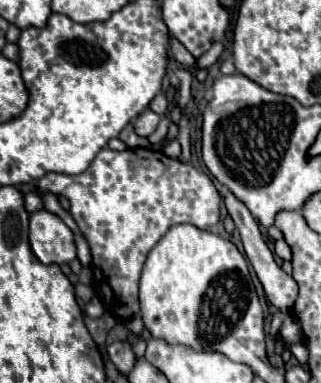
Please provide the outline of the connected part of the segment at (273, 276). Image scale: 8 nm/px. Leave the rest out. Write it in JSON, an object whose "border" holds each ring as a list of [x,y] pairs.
{"border":[[[230,192],[224,196],[224,204],[226,204],[226,210],[228,210],[230,218],[234,220],[240,236],[242,236],[242,244],[244,244],[246,256],[248,256],[250,264],[254,266],[254,272],[256,272],[258,280],[262,282],[268,300],[270,300],[276,308],[288,312],[288,310],[294,306],[294,300],[296,300],[296,296],[298,296],[298,284],[294,282],[294,278],[292,278],[290,274],[286,274],[286,272],[274,262],[274,256],[272,256],[272,252],[268,250],[268,246],[266,246],[266,242],[264,242],[264,238],[262,238],[262,234],[260,234],[258,222],[256,222],[254,216],[250,214],[250,210],[246,210],[246,206],[242,206],[242,202],[238,202],[238,198],[234,198],[234,194],[230,194]]]}

